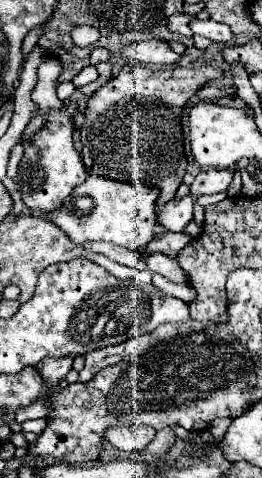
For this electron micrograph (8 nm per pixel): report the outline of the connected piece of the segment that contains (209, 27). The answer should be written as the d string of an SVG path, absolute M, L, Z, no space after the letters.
M193 19L193 21L189 23L189 27L191 27L191 31L193 31L195 35L203 35L203 37L207 37L207 39L211 39L211 41L217 41L217 43L227 43L227 41L233 37L233 33L231 33L231 29L229 29L227 25L215 23L213 19L207 19L207 21Z

